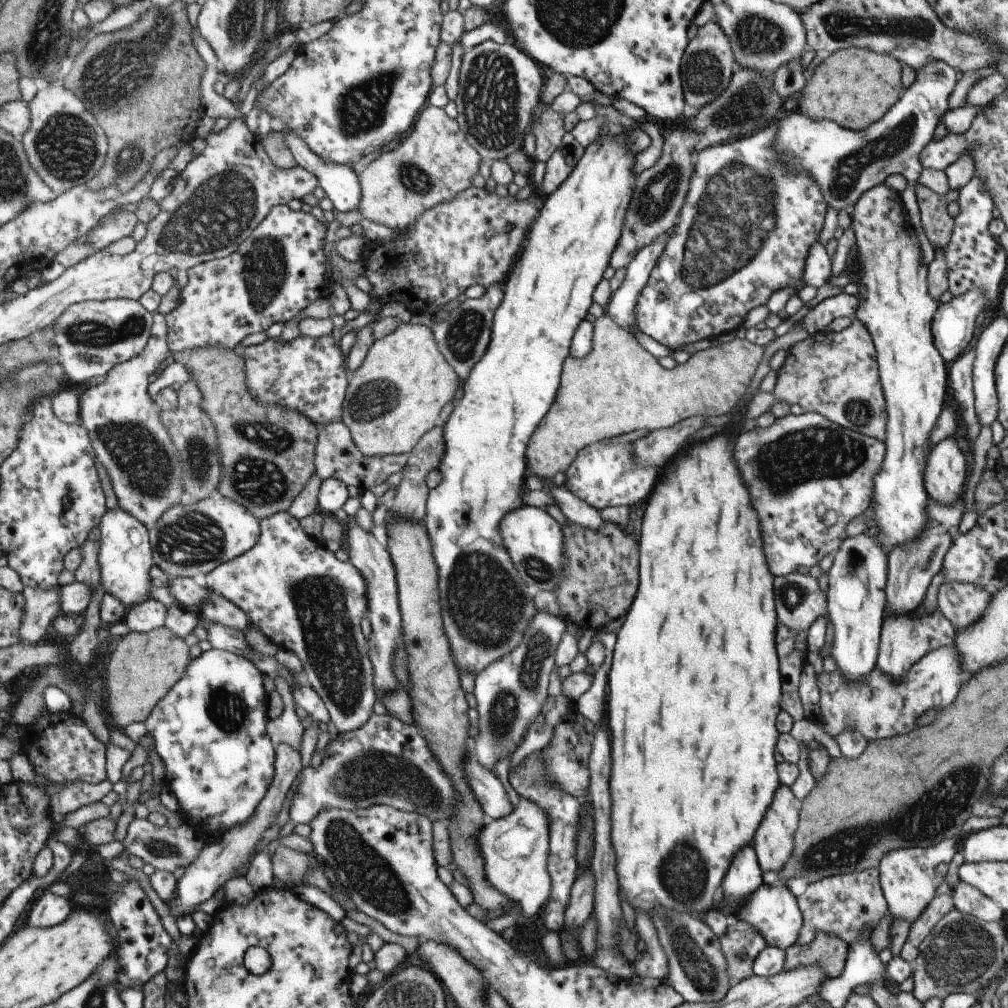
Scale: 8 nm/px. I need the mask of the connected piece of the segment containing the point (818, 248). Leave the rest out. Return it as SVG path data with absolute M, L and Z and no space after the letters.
M817 238L817 241L811 244L806 254L800 278L803 284L819 288L819 286L827 283L830 278L830 259L831 257L827 254L824 246L819 243Z

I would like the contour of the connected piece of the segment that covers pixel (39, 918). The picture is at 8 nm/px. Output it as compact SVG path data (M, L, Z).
M47 890L31 909L27 926L46 929L60 925L72 915L75 909L76 906L70 896L55 896Z

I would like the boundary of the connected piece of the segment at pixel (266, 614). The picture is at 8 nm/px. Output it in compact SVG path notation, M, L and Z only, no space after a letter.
M289 511L278 512L269 518L261 520L260 523L262 524L262 535L259 537L258 543L249 552L246 552L237 559L220 564L213 572L206 575L206 586L226 596L231 602L242 608L248 614L251 624L257 626L279 648L293 651L297 654L303 661L307 682L311 684L326 702L330 718L338 729L339 734L355 731L369 720L371 714L373 714L371 706L376 701L376 692L373 685L374 667L367 660L368 642L365 642L365 638L359 632L359 620L365 616L365 610L369 607L366 599L366 596L369 595L369 589L366 588L366 579L348 560L340 561L329 548L325 548L322 542L311 538L303 530L300 520L295 518Z

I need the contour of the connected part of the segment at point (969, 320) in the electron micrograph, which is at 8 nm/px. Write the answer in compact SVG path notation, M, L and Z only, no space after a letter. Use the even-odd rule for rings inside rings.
M978 289L968 290L965 294L958 297L953 297L949 302L938 303L936 311L933 313L933 318L930 324L930 333L933 339L933 344L941 355L941 358L950 364L953 362L965 349L969 346L971 338L973 338L973 330L975 330L975 318L982 310L987 310L986 299L982 291Z

